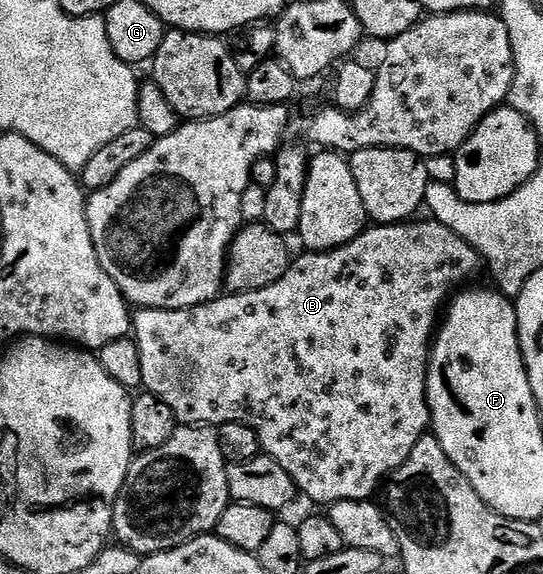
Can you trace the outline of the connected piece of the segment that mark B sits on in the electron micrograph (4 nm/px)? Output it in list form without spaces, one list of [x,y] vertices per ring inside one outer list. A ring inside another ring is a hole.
[[[425,219],[370,226],[352,242],[330,252],[307,251],[302,254],[306,256],[299,260],[297,257],[291,263],[280,282],[264,286],[264,290],[222,294],[216,300],[177,312],[168,312],[165,308],[138,308],[132,316],[132,339],[140,350],[142,388],[160,398],[160,402],[165,402],[172,414],[176,414],[179,425],[243,424],[256,430],[262,452],[280,462],[280,466],[284,466],[284,470],[298,487],[299,493],[303,497],[307,496],[314,504],[329,506],[345,500],[371,499],[390,473],[406,461],[408,454],[412,454],[412,446],[416,446],[416,442],[427,435],[430,428],[430,407],[426,401],[426,367],[430,365],[430,350],[440,324],[440,313],[455,289],[462,286],[457,284],[476,275],[478,264],[480,268],[479,254],[472,245],[448,230],[448,226],[444,226],[439,220]]]

